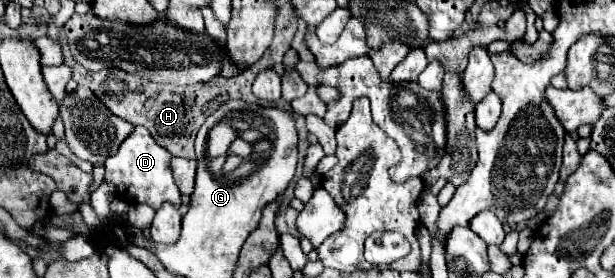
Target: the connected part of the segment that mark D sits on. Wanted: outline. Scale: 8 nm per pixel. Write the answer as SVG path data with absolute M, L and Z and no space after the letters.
M135 126L135 130L119 146L117 154L105 162L105 180L117 186L117 194L127 202L145 202L151 208L159 208L163 202L181 204L181 192L171 176L171 154L159 146L145 126Z

